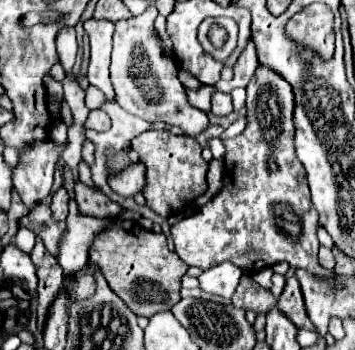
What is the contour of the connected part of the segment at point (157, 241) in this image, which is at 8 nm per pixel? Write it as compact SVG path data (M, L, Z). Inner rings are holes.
M114 222L112 228L98 234L90 246L90 260L96 262L110 288L126 302L136 316L154 316L170 310L180 300L180 278L188 266L176 252L168 250L166 236L142 230L136 222Z

